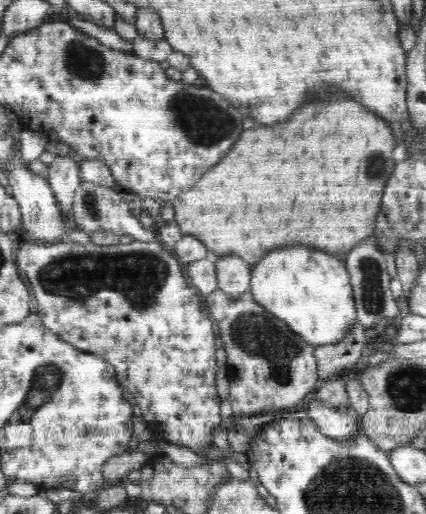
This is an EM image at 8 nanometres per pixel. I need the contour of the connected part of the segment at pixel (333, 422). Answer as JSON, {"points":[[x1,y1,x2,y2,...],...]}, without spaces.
{"points":[[312,400,305,408,308,416,323,435,333,439,346,439,361,433,360,417,330,406,327,402]]}

